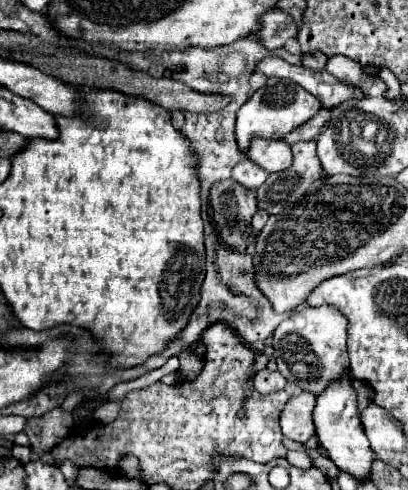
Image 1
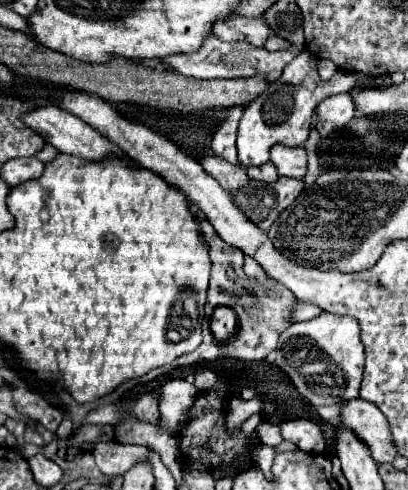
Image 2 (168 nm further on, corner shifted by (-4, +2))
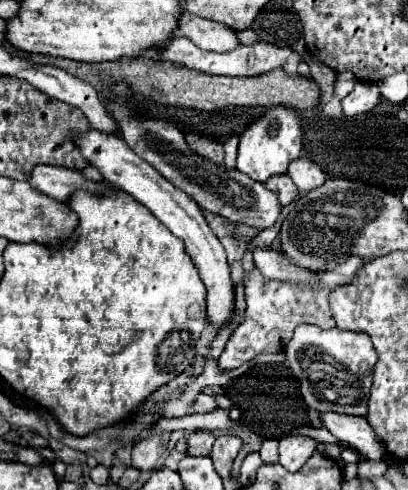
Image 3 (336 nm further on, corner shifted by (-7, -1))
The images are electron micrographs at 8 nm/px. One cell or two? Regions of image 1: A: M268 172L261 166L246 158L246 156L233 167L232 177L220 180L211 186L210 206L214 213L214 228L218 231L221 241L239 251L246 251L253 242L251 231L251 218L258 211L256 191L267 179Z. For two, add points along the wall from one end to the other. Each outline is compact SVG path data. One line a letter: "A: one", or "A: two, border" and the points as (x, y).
A: two, border (231, 179), (243, 185), (255, 191)

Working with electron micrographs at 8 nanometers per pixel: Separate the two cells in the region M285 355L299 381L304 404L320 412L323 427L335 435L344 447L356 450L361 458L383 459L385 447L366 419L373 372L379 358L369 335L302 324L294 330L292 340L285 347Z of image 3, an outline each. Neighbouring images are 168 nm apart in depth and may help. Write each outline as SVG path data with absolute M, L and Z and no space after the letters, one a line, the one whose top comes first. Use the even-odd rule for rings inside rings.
M302 324L294 330L292 340L285 347L285 355L299 381L300 393L307 408L317 412L367 417L373 372L379 358L369 335Z
M320 412L320 419L332 435L338 438L344 447L351 447L365 459L379 461L385 456L385 447L377 438L366 417L346 415L335 412Z

